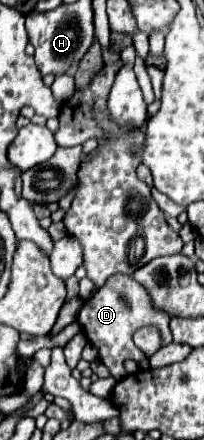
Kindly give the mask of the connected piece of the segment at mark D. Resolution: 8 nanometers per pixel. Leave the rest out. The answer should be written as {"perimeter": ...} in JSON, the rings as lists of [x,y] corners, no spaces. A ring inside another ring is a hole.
{"perimeter":[[[128,275],[112,277],[112,281],[108,281],[108,285],[100,287],[84,303],[84,307],[80,311],[80,317],[78,317],[80,325],[84,327],[86,337],[90,339],[90,343],[100,353],[100,361],[110,369],[110,373],[112,373],[112,377],[116,381],[120,381],[120,379],[126,377],[126,369],[124,369],[124,361],[126,359],[134,359],[134,361],[144,359],[144,355],[136,349],[136,345],[132,341],[134,331],[140,329],[140,327],[144,327],[144,325],[154,325],[154,327],[160,329],[164,345],[168,345],[168,343],[172,343],[170,319],[172,319],[172,315],[156,309],[152,305],[152,299],[150,299],[148,291],[140,283],[136,283],[132,277],[128,277]],[[124,299],[128,303],[124,303]]]}

